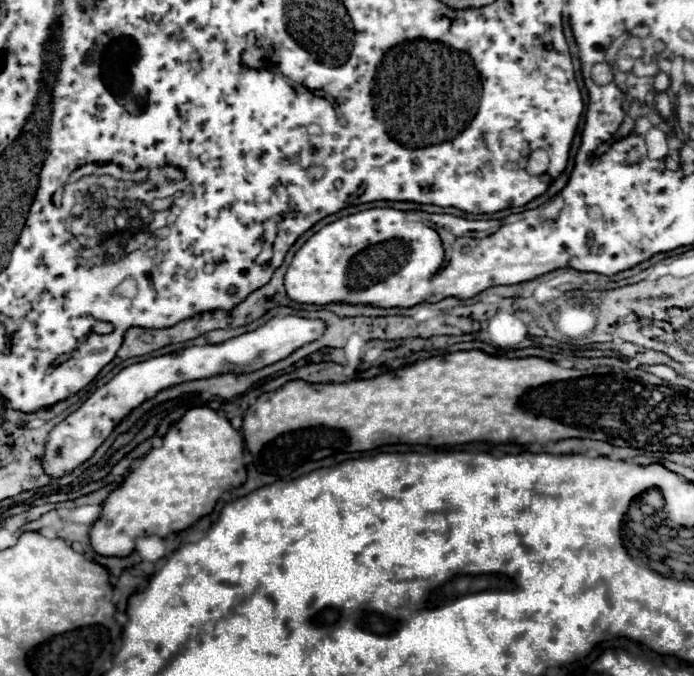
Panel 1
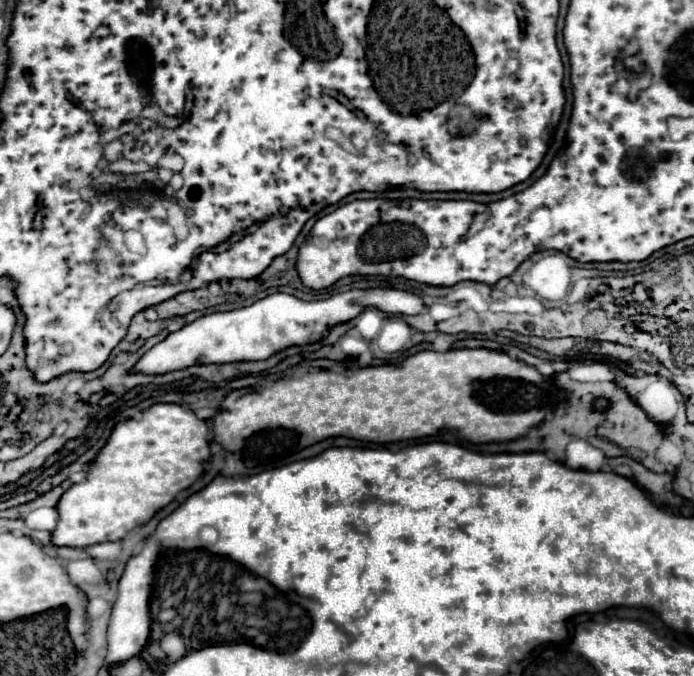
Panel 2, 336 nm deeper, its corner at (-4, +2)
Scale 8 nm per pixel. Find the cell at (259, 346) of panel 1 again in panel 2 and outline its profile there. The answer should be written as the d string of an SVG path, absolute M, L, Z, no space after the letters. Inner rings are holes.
M372 288L372 290L350 290L342 294L334 294L326 300L304 302L296 296L276 292L270 294L252 306L232 310L232 312L216 312L186 324L182 330L170 334L164 342L156 344L150 352L146 352L132 372L136 374L166 374L174 370L184 370L194 364L224 364L224 362L244 362L244 360L268 360L272 354L286 350L290 346L304 346L320 342L328 336L328 332L342 322L350 322L364 308L378 308L388 314L420 314L426 310L424 302L402 290L394 288Z

